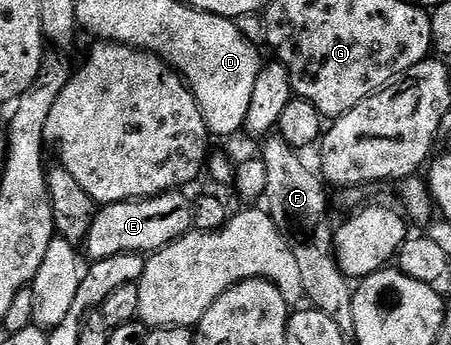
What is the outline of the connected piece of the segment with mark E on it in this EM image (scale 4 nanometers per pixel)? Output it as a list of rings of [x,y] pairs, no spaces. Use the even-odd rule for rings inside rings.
[[[172,191],[156,197],[147,197],[143,201],[122,201],[112,205],[104,205],[93,219],[85,242],[85,253],[91,261],[109,259],[118,253],[141,253],[150,255],[161,250],[183,237],[192,228],[192,198],[186,197],[186,192]]]

